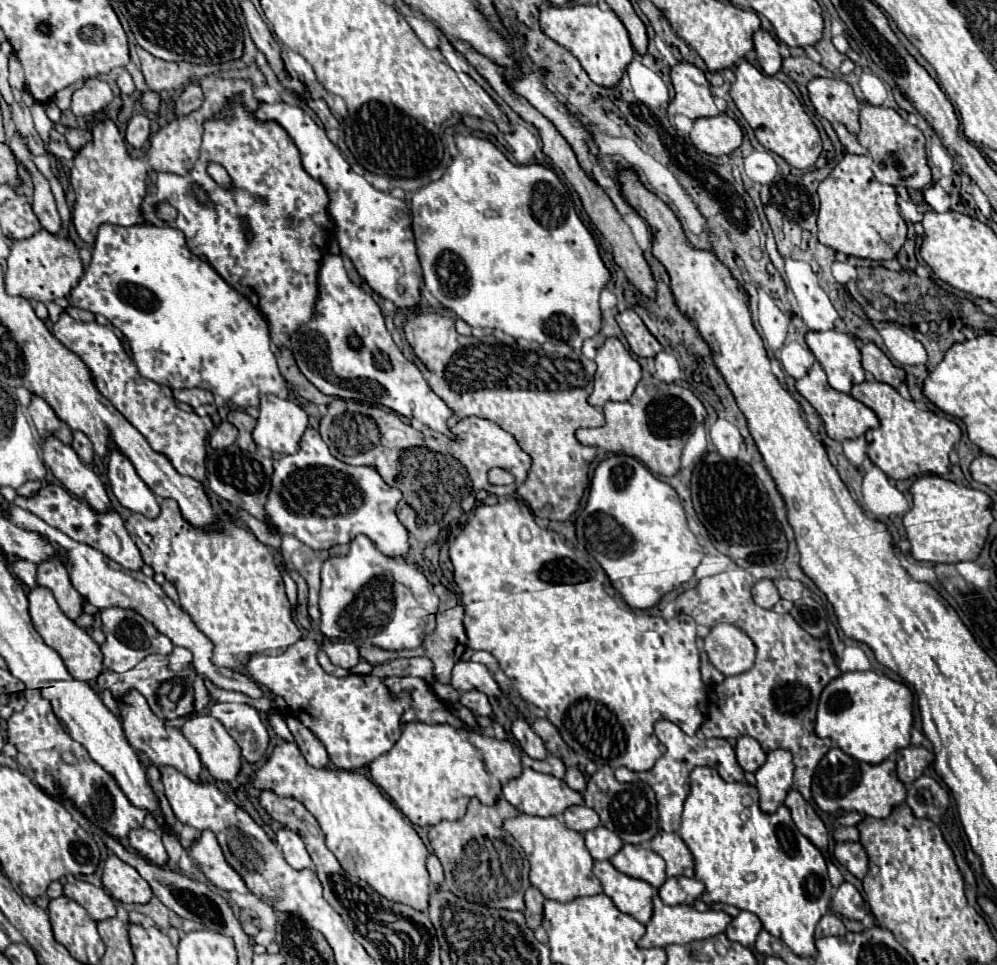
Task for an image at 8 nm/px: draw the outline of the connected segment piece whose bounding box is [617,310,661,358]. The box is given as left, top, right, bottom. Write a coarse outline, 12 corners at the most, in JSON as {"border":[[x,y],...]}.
{"border":[[637,312],[617,314],[631,350],[653,358],[661,344]]}

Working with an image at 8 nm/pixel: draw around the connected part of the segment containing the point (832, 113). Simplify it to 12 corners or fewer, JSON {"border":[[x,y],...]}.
{"border":[[813,78],[819,116],[859,132],[859,100],[845,80]]}

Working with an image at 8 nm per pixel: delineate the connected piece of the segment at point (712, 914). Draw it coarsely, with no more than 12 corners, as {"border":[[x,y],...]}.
{"border":[[653,900],[639,948],[689,944],[725,932],[733,920],[717,910]]}

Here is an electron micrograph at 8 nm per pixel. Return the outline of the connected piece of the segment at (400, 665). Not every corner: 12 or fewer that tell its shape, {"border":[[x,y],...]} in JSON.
{"border":[[397,658],[373,666],[371,674],[423,678],[433,688],[433,662],[421,658]]}

